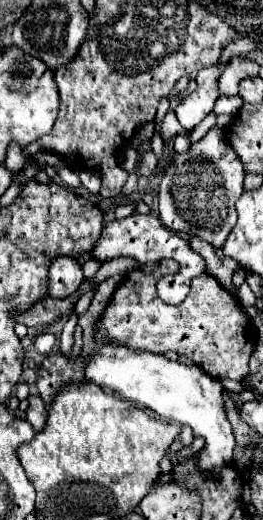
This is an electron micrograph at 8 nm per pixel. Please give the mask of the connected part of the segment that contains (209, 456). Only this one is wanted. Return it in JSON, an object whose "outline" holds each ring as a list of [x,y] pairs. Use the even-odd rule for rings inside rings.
{"outline":[[[96,342],[96,346],[98,352],[86,366],[86,380],[92,380],[102,388],[112,388],[120,398],[130,400],[138,406],[146,406],[156,414],[166,416],[168,422],[188,424],[196,438],[206,440],[204,448],[198,452],[198,472],[204,478],[220,482],[218,470],[232,462],[236,448],[236,440],[222,400],[222,384],[198,366],[172,362],[162,358],[160,354],[100,342]]]}

